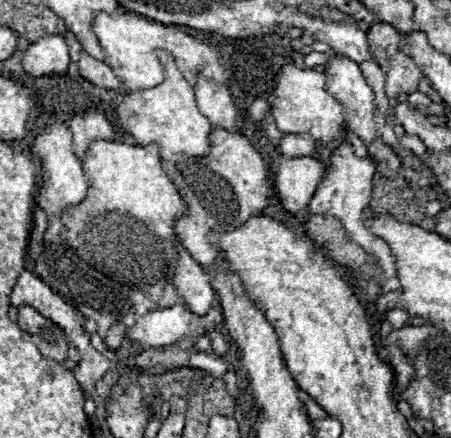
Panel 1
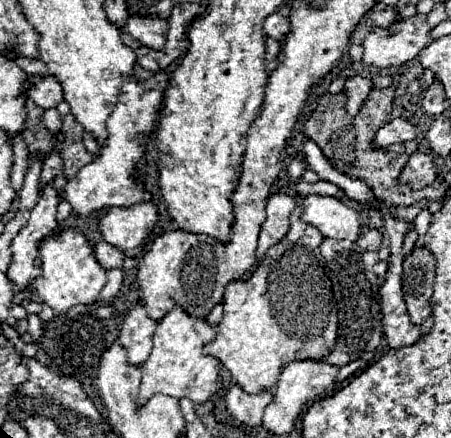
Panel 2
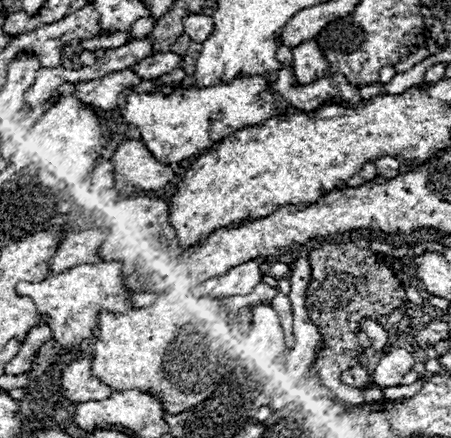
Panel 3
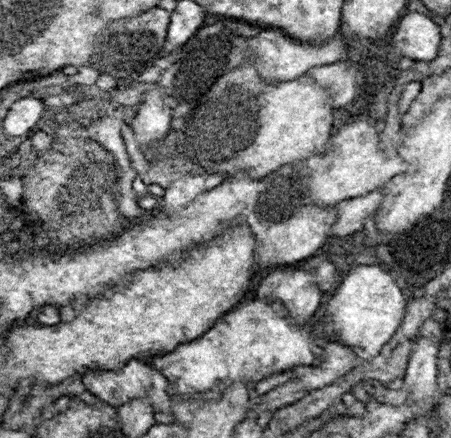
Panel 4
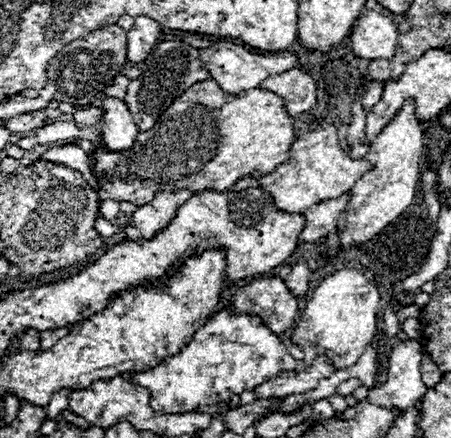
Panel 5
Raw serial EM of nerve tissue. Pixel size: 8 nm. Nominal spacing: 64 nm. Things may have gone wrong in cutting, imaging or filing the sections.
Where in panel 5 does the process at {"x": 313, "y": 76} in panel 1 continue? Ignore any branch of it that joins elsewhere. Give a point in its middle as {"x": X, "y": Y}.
{"x": 342, "y": 317}

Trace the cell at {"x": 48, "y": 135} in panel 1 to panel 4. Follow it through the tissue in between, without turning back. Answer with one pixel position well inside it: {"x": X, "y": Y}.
{"x": 277, "y": 59}

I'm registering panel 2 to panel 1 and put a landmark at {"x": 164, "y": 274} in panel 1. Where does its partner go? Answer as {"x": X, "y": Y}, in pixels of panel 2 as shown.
{"x": 289, "y": 251}

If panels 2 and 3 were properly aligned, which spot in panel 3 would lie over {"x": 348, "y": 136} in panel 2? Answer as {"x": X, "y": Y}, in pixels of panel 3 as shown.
{"x": 341, "y": 292}

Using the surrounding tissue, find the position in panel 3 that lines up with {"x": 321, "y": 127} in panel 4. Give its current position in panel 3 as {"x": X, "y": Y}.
{"x": 109, "y": 337}

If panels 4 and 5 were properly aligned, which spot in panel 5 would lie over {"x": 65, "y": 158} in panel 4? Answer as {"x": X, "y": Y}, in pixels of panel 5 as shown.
{"x": 34, "y": 182}

